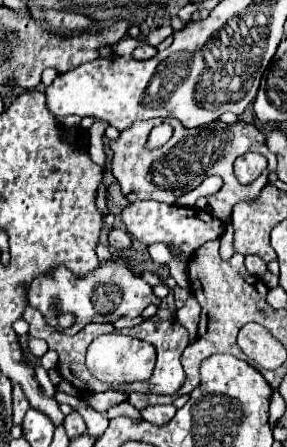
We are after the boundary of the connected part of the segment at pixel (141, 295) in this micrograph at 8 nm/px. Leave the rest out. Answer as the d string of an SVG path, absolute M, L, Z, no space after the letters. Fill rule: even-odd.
M123 258L101 264L99 270L87 274L87 278L75 278L71 272L67 272L67 268L53 270L49 276L37 278L29 290L29 304L43 314L47 324L51 324L55 330L61 330L63 334L75 334L89 322L115 322L121 316L137 318L149 304L159 304L159 302L161 300L153 296L151 286L143 282L139 276L135 276ZM55 300L59 302L59 312L69 312L75 316L73 326L59 328L55 312L51 308Z

